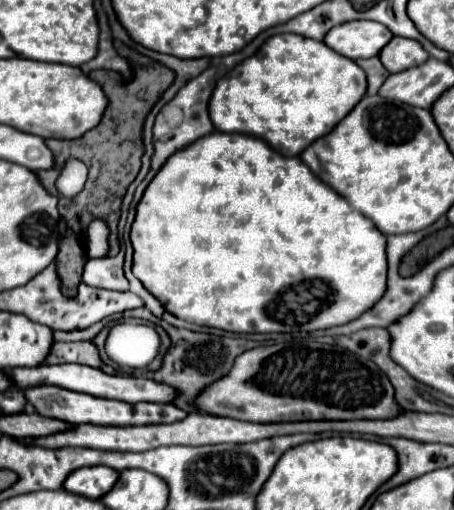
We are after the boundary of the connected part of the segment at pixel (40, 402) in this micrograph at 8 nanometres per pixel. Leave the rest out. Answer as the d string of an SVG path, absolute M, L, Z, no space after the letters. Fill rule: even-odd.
M36 385L26 389L26 397L30 401L30 407L44 415L54 417L62 421L70 421L74 425L80 423L92 423L92 425L154 425L154 423L176 423L182 421L188 413L178 409L176 405L164 405L164 403L126 403L126 401L114 401L114 399L102 399L86 393L74 393L70 389L62 389L56 385Z

